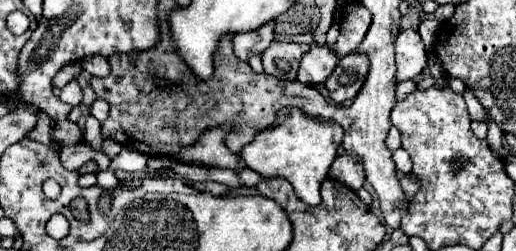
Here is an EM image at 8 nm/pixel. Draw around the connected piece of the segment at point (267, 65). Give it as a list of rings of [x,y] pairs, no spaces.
[[[274,41],[264,53],[262,53],[262,63],[264,71],[268,75],[274,75],[284,81],[294,81],[298,73],[298,65],[302,55],[310,49],[310,45],[300,45],[300,43],[280,43]]]

